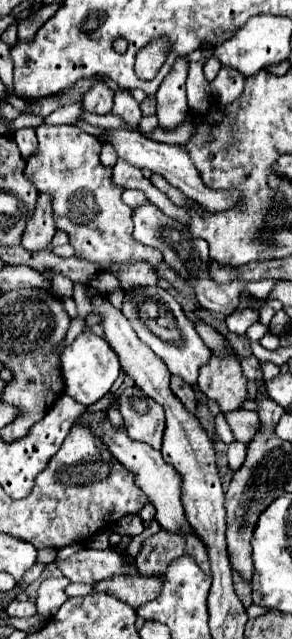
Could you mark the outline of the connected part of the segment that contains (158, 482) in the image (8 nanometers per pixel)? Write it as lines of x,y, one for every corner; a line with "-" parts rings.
86,412
82,418
78,418
78,422
80,422
80,424
88,422
92,430
96,430
98,434
102,434
102,436
104,436
104,442
106,442
108,448
110,448
110,452
114,452
114,458
118,458
118,462
122,462
130,472
134,472
134,482
144,490
144,494
148,496
150,504
156,508
156,516
154,516
154,518
156,518
156,522
160,524
160,530
166,530
166,532
172,532
172,534
180,534
180,536
196,536
196,538
200,538
200,536
196,534
196,530
188,524
186,516
184,516
184,506
182,506
182,478
180,478
180,474
174,470
174,466
170,466
168,462
164,462
160,450
154,450
152,446
146,446
146,444
142,444
142,442
130,440
130,438
126,436
124,428
114,430
114,428
110,426
110,422
104,418
102,412

